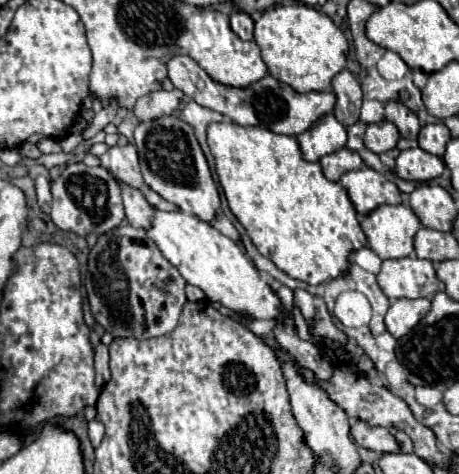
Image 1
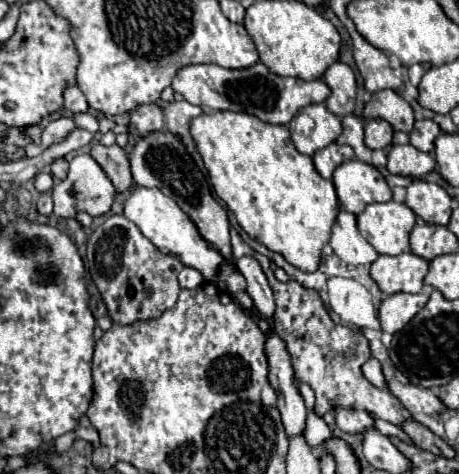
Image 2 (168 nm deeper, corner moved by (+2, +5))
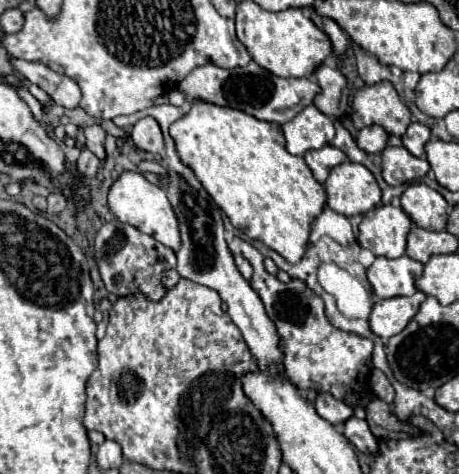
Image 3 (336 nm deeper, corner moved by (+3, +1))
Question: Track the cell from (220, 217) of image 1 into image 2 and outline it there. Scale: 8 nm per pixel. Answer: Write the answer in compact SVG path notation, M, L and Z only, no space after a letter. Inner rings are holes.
M234 228L230 230L230 236L232 236L234 258L242 258L246 254L254 256L260 262L260 266L262 266L262 270L264 270L264 274L270 282L270 288L274 292L274 302L276 302L272 328L288 346L296 380L308 384L316 394L314 412L318 416L324 416L326 412L332 412L338 406L346 406L346 408L366 410L376 418L382 418L382 420L388 420L388 422L400 426L406 418L392 404L390 390L386 390L386 388L380 390L380 388L372 386L360 370L362 364L370 358L370 344L362 336L362 332L352 330L348 326L336 326L332 322L330 314L326 312L316 290L308 290L294 280L290 280L290 284L282 284L280 280L274 278L274 272L270 270L270 260L264 254L254 252L240 238L240 234Z

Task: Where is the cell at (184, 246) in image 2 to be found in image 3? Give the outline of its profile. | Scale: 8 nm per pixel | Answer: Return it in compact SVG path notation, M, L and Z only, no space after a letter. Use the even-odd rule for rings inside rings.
M123 172L123 176L119 176L117 182L109 190L109 208L121 222L131 224L137 230L153 236L157 242L165 244L173 252L179 250L181 236L179 236L177 216L175 216L167 196L165 196L165 192L159 186L147 182L147 178L143 174L139 174L139 172Z

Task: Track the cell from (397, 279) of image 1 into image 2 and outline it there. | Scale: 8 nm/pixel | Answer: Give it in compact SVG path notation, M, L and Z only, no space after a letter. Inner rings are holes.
M412 252L398 256L378 256L370 268L370 276L384 294L420 292L426 272L428 260L418 258Z

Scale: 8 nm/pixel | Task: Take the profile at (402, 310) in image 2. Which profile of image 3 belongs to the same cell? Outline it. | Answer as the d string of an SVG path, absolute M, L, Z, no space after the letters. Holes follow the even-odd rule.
M417 292L409 298L397 296L397 298L387 298L387 300L377 300L369 318L371 330L385 340L399 334L409 324L409 320L417 314L425 298L427 296L423 292Z

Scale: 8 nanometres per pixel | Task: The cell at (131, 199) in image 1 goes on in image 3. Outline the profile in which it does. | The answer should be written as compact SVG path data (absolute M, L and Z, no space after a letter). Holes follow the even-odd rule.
M93 124L93 126L85 126L85 136L87 136L87 142L85 146L99 158L99 160L105 160L107 154L105 154L105 130L99 126L99 124Z

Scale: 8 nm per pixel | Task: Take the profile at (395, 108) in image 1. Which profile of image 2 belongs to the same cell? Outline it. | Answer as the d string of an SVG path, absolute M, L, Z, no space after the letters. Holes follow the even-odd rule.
M386 88L382 92L374 92L370 100L364 106L364 120L382 118L392 124L394 130L410 132L414 126L414 112L402 96L398 96L394 90Z

